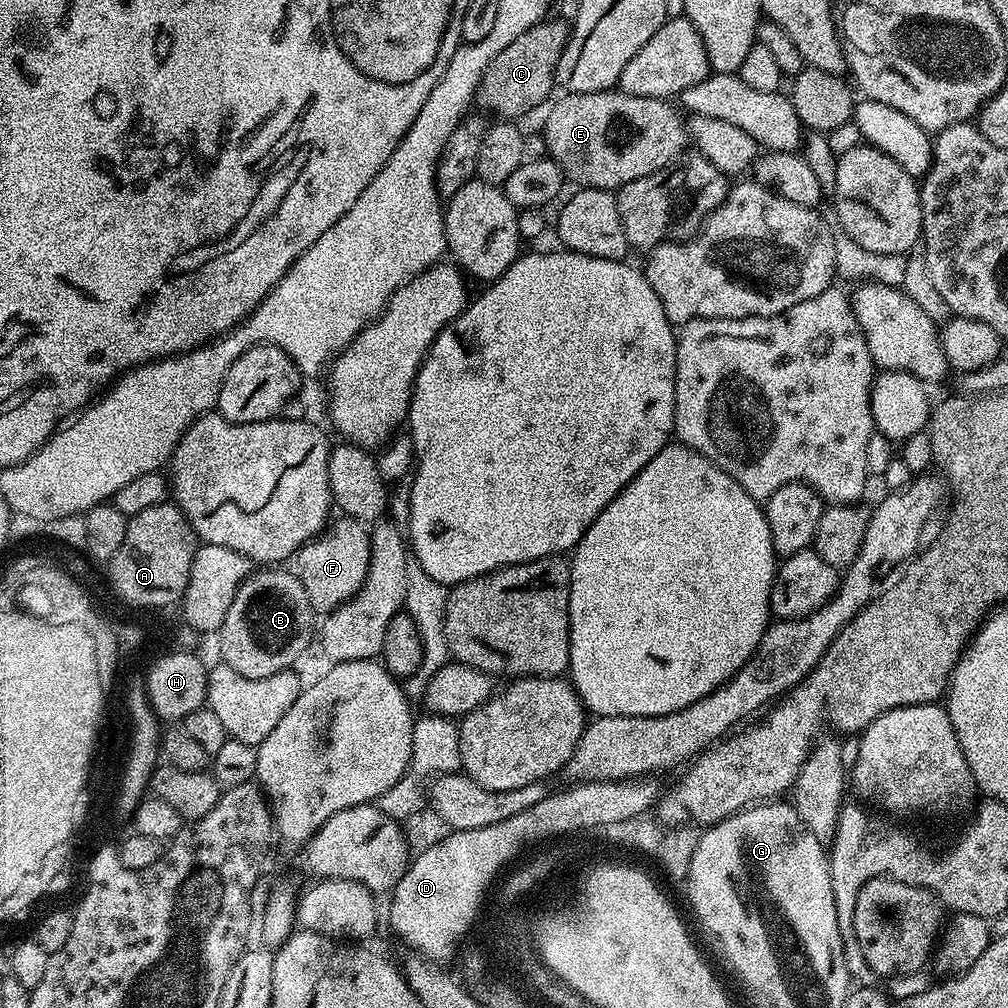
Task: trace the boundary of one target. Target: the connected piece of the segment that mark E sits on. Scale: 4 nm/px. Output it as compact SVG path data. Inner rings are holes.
M619 90L568 92L555 101L545 124L543 135L548 156L564 169L569 181L577 180L577 185L618 190L626 186L626 182L646 178L646 174L654 174L685 155L687 148L684 147L690 144L688 125L678 108L676 113L675 107L675 103L658 96L635 96Z

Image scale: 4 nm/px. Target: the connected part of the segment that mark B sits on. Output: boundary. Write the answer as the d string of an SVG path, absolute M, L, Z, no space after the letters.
M264 566L259 570L253 571L240 584L240 588L234 594L234 602L230 602L230 610L226 610L226 618L222 622L222 626L218 629L218 637L220 636L220 657L223 663L229 664L234 670L238 670L238 674L246 674L246 678L270 678L270 674L278 674L279 672L287 672L293 667L292 664L304 651L308 648L308 643L313 643L314 640L314 626L312 630L312 619L314 613L310 606L310 598L306 598L306 590L302 586L302 582L296 576L295 571L288 572L284 566Z

